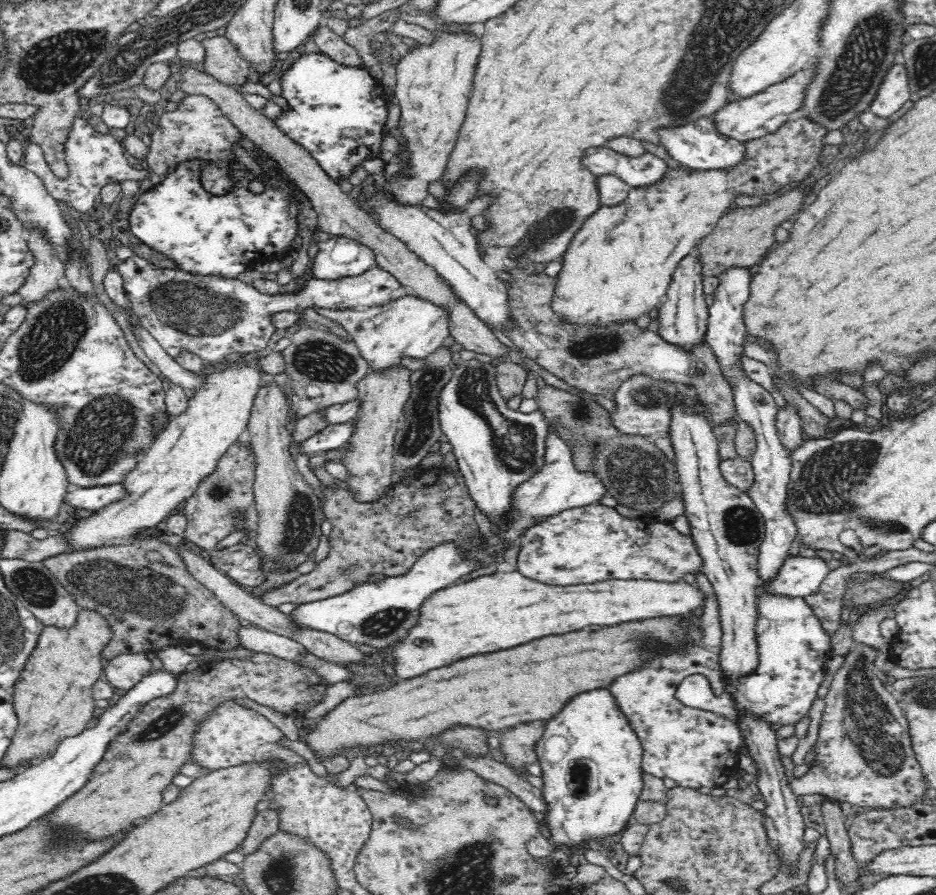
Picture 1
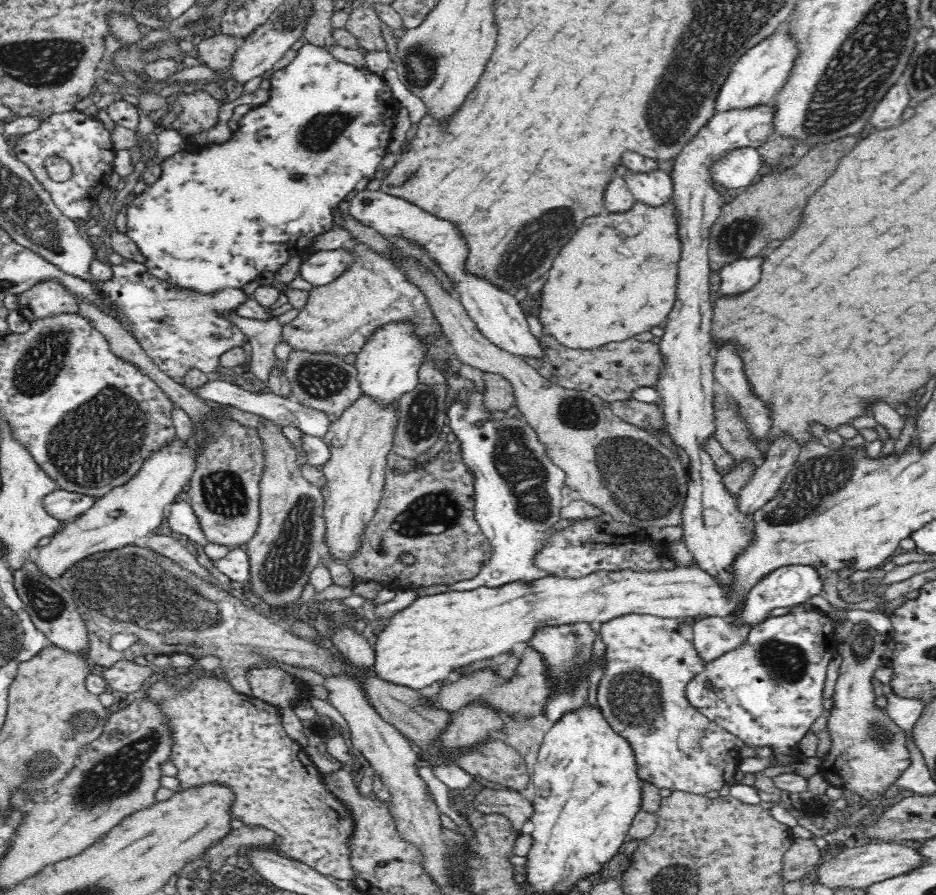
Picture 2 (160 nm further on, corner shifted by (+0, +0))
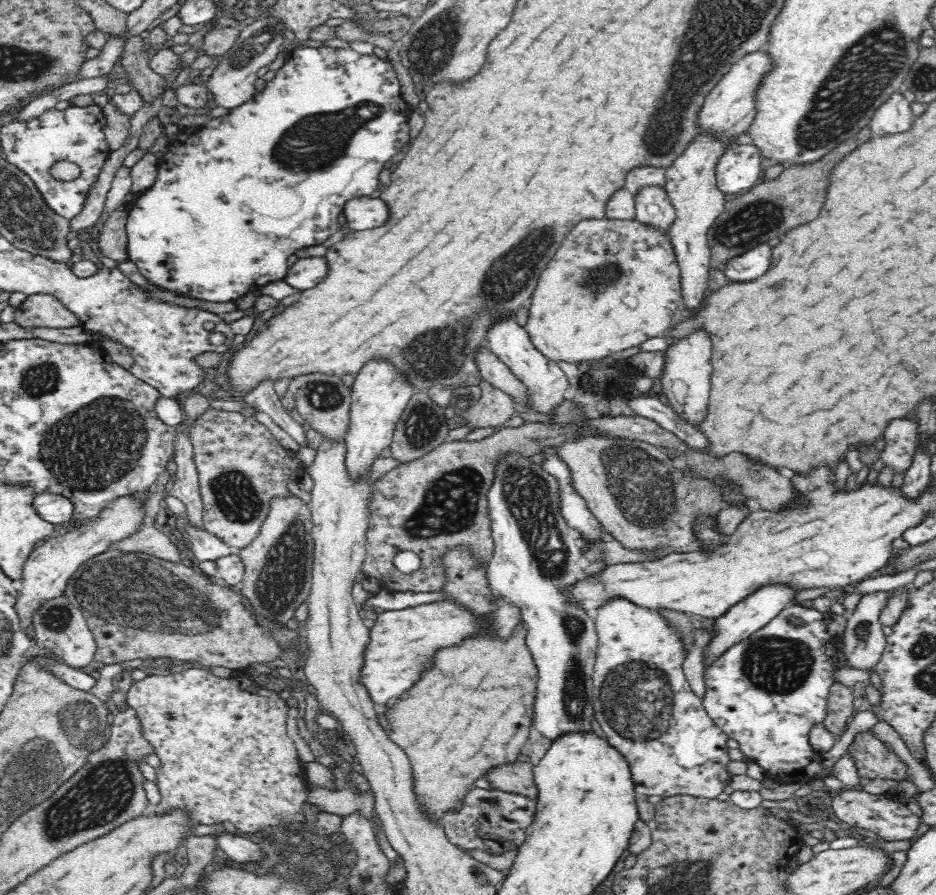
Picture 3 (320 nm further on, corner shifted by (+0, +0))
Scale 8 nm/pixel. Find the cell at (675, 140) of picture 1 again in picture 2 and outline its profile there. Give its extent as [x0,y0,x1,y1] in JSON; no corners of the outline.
[707,148,761,188]

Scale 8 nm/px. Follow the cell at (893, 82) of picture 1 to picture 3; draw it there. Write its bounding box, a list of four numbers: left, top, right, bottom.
[869,92,914,136]

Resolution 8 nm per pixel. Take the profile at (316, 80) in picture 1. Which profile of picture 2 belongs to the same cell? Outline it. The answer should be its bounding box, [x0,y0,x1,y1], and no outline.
[126,44,398,293]

